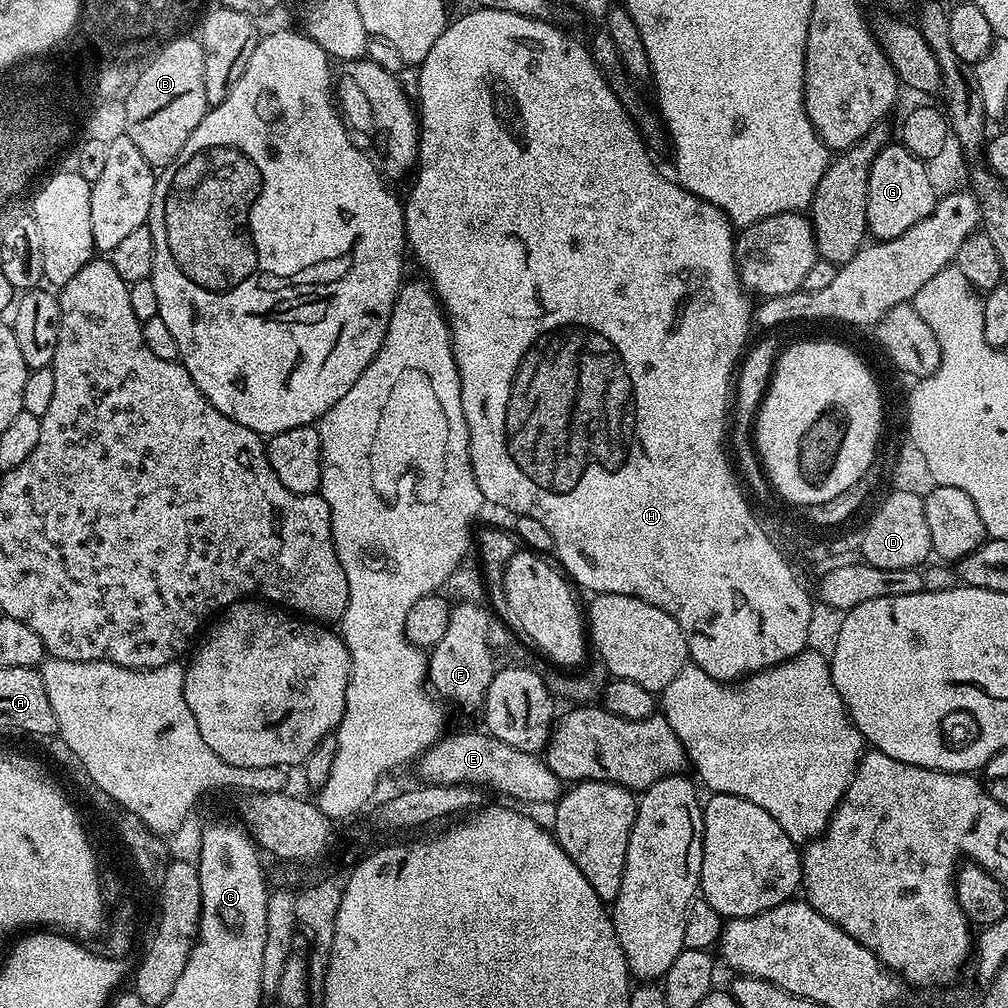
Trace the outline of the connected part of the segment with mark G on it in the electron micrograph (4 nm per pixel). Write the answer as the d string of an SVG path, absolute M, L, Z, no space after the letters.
M899 142L885 144L870 166L866 218L868 231L876 240L893 240L934 210L938 195L926 174L925 161L911 156Z

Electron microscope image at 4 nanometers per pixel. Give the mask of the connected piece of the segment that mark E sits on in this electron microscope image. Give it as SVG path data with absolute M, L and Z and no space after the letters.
M487 731L456 732L445 735L436 741L423 756L419 757L420 780L425 784L470 784L481 789L493 788L512 800L521 800L524 804L555 805L562 795L562 782L548 768L547 759L541 758L535 752L523 752L498 738L488 735Z

